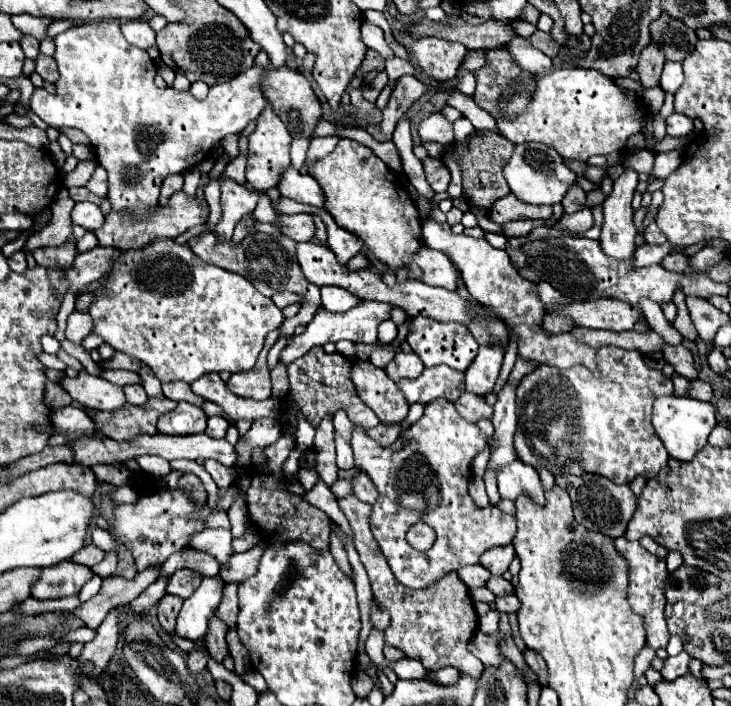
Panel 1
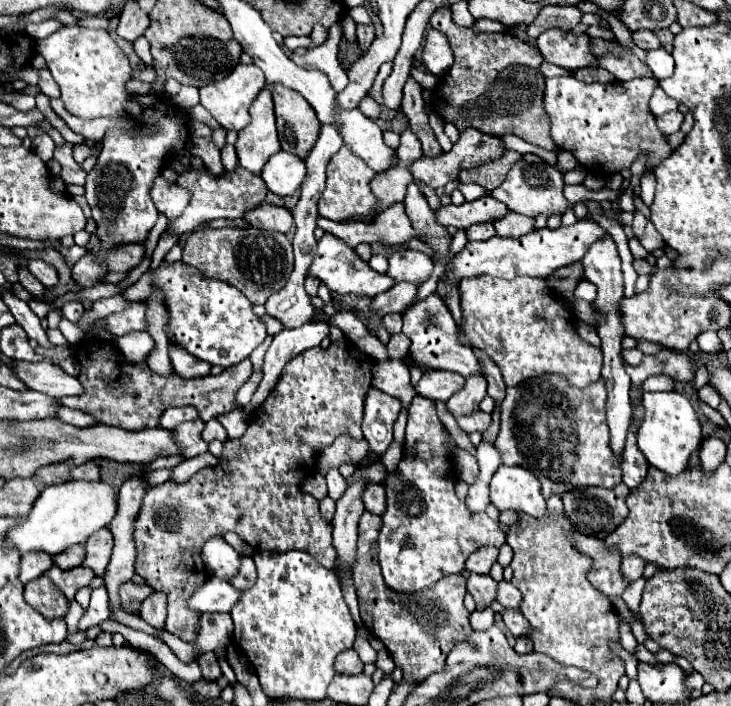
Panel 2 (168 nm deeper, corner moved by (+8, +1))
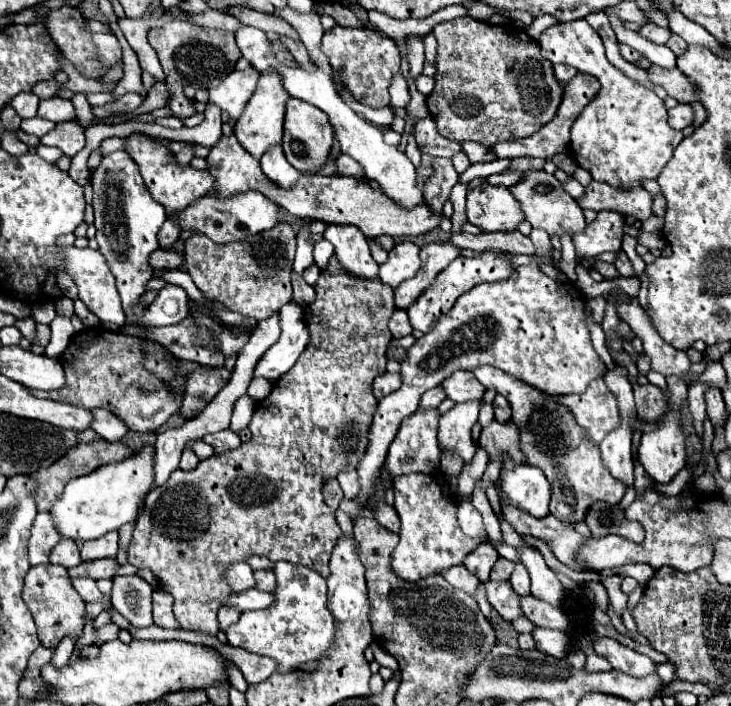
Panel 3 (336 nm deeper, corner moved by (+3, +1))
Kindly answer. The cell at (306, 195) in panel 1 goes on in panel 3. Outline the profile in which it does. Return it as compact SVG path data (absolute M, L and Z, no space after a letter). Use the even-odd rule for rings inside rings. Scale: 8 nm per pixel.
M275 145L265 153L265 157L261 157L261 169L273 183L283 189L291 189L301 177L301 173L285 159L281 145Z

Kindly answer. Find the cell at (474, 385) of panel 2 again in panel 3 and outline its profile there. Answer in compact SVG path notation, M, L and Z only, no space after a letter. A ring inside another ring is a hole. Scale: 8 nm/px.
M465 401L439 417L439 447L443 451L457 451L465 463L471 463L477 449L471 439L471 429L477 423L479 407L481 401Z

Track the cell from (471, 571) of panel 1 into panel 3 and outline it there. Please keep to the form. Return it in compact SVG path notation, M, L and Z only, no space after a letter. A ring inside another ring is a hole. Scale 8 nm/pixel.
M487 581L485 585L485 593L487 593L487 601L491 603L493 609L497 609L497 613L505 619L505 621L513 621L515 617L521 615L521 607L519 607L519 595L513 591L509 581L497 583L497 581Z

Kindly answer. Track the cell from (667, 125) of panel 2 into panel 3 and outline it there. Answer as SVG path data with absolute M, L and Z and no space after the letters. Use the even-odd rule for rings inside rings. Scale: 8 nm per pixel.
M677 105L675 109L669 109L669 125L673 129L685 129L693 121L693 109L691 105Z

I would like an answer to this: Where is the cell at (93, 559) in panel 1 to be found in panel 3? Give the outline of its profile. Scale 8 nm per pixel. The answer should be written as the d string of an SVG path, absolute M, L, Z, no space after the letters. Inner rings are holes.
M61 539L61 541L53 547L53 553L49 555L49 561L55 563L55 565L61 565L61 567L65 567L65 569L77 567L77 565L81 563L77 543L75 543L75 541L69 541L69 539Z

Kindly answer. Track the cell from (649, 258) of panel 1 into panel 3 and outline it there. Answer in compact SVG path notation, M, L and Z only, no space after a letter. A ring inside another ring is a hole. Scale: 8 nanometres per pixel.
M602 296L590 299L588 301L589 308L591 309L593 320L596 323L601 324L604 313L605 313L605 307L606 307L606 299Z

